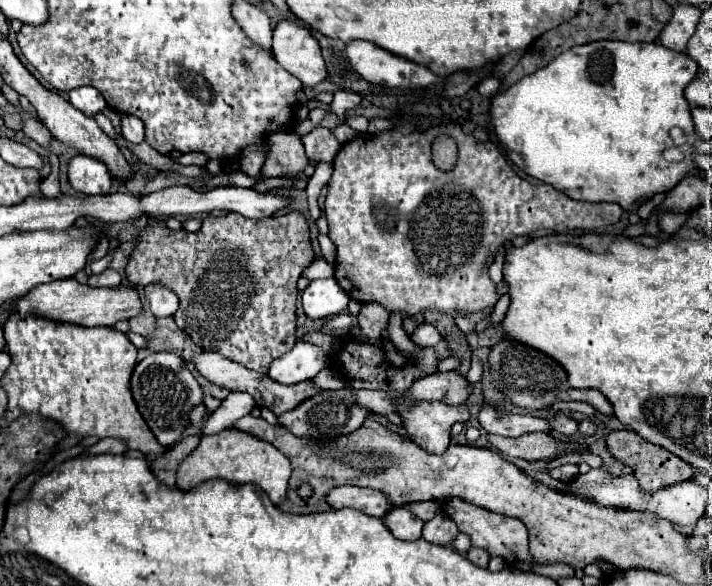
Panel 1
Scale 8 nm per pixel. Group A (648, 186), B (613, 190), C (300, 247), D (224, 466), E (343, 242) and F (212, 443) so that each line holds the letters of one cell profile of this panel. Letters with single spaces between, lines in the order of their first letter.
A B
C
D F
E

